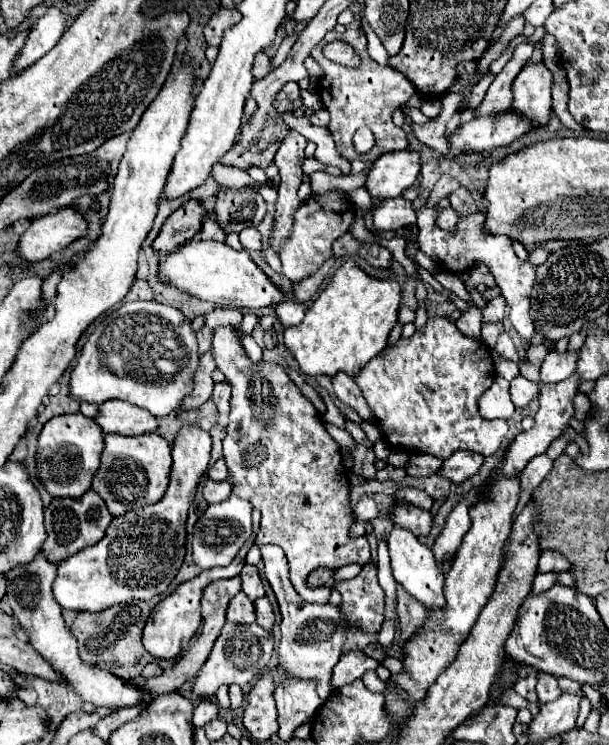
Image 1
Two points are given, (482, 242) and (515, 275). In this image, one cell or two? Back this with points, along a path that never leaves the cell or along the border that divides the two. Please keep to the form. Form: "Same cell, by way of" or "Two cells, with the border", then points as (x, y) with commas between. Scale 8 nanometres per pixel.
Same cell, by way of (500, 256)

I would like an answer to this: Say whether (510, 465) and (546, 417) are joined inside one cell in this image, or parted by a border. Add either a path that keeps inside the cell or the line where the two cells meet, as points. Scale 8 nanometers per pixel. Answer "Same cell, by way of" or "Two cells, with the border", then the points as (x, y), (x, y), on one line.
Same cell, by way of (509, 464)

